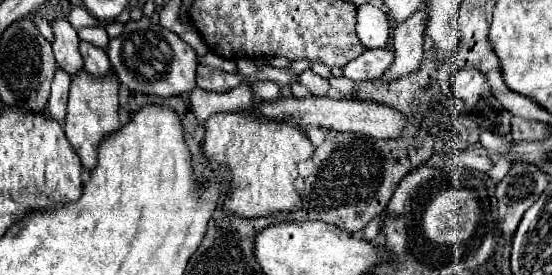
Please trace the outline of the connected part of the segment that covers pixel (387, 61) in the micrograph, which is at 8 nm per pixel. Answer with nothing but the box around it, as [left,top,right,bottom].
[343,50,391,82]

